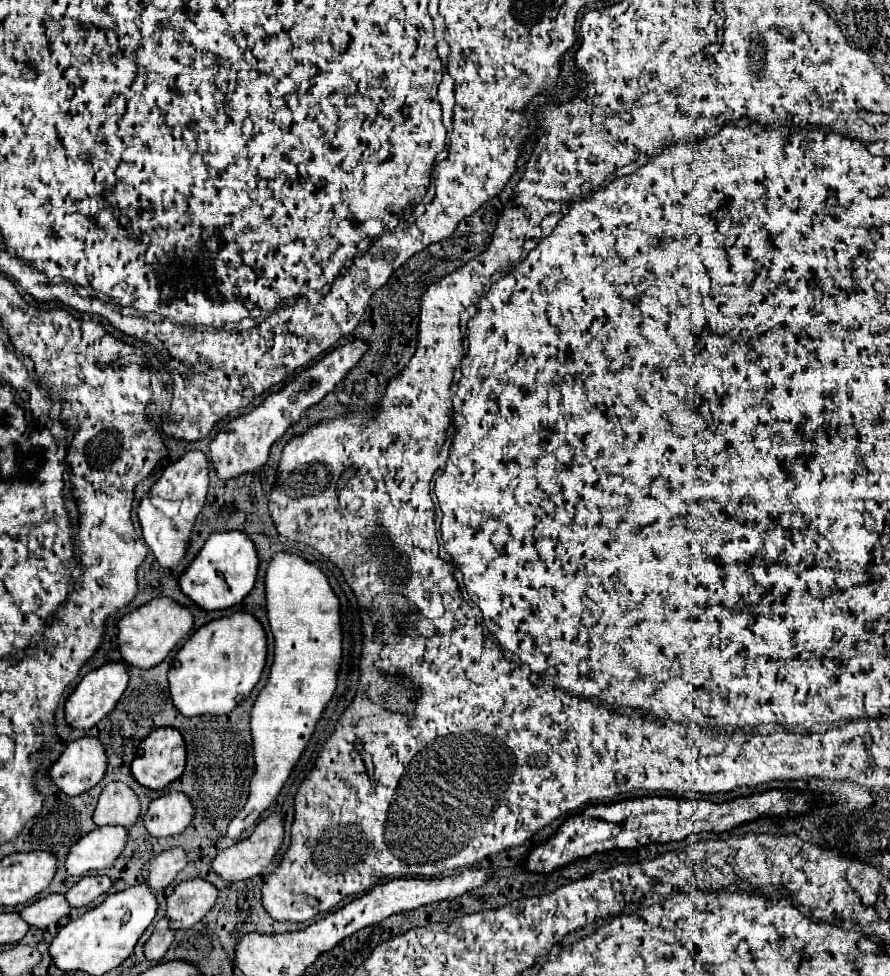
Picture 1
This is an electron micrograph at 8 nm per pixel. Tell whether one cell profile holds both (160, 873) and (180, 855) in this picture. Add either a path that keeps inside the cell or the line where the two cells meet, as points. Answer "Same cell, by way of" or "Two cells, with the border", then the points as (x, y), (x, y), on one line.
Same cell, by way of (165, 859)

